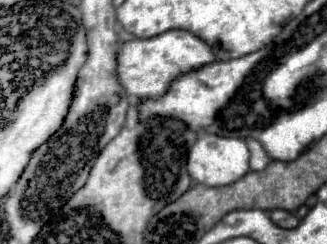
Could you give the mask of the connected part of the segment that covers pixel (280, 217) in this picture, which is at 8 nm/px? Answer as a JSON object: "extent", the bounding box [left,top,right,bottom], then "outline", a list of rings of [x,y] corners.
{"extent":[270,210,300,228],"outline":[[[272,210],[272,212],[270,212],[270,218],[272,218],[274,224],[278,224],[278,226],[282,226],[282,228],[296,228],[298,222],[300,222],[300,220],[298,220],[292,212],[288,212],[288,210]]]}

